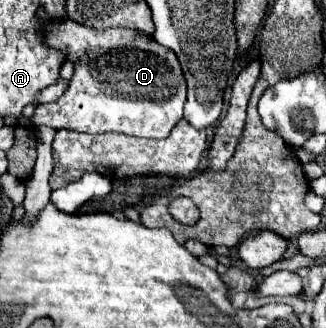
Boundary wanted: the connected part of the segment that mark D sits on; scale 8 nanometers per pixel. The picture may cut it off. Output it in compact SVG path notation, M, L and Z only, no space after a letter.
M71 19L63 21L49 21L45 23L43 31L43 43L47 47L53 47L61 51L67 61L75 65L75 73L69 81L67 91L55 101L47 105L37 105L35 115L31 117L33 125L47 125L53 129L71 129L81 133L107 133L117 131L133 137L145 137L145 139L163 139L171 133L175 123L183 117L183 105L187 101L187 87L185 77L181 71L181 65L175 57L175 53L167 47L161 47L155 43L153 37L145 33L137 33L133 29L105 29L97 31L85 25L79 25Z

